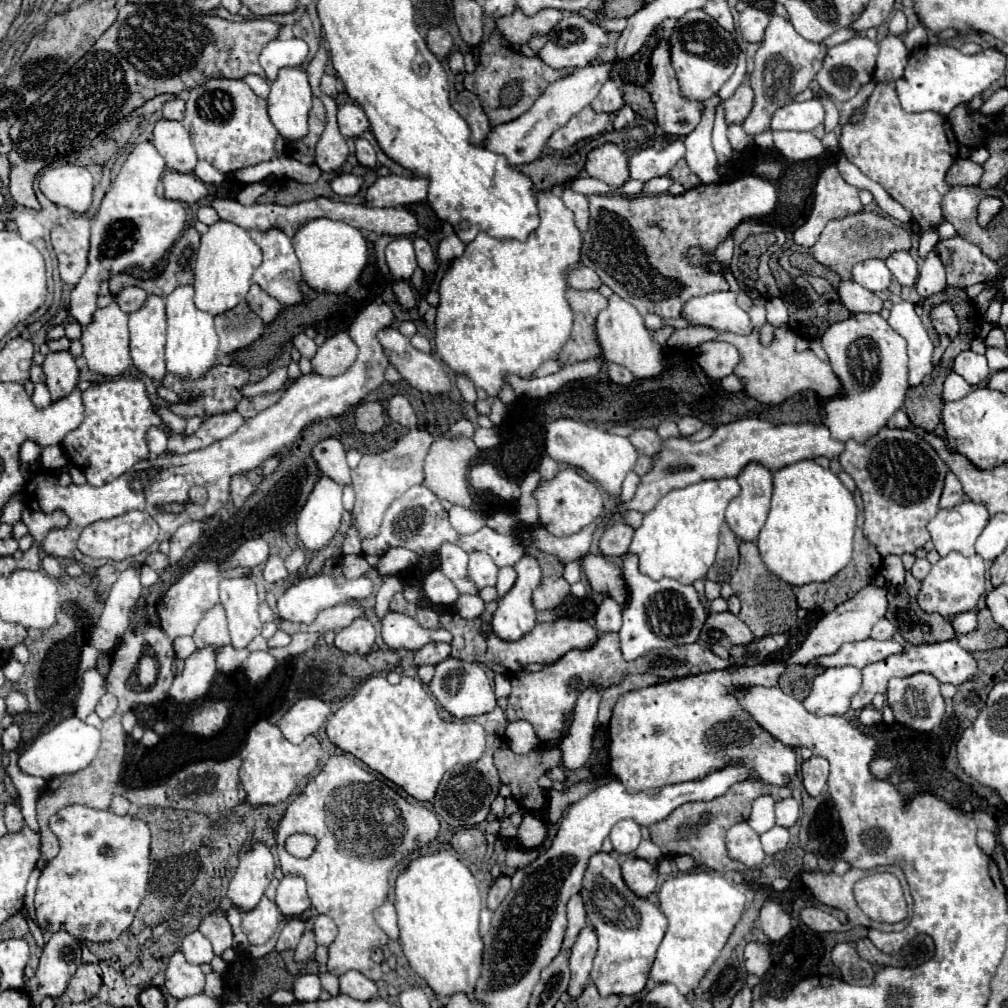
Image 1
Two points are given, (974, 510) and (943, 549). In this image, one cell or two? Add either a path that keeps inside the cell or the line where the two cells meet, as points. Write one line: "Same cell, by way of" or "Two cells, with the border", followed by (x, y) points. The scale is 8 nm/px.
Same cell, by way of (957, 528)

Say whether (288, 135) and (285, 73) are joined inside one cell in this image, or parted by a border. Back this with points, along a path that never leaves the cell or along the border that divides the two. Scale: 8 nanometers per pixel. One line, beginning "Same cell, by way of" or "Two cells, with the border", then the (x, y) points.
Same cell, by way of (292, 104)

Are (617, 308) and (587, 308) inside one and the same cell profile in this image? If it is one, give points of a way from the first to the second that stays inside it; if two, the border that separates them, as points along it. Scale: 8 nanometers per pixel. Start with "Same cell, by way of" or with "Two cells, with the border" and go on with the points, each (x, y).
Two cells, with the border (603, 361), (602, 347), (600, 346), (600, 341), (597, 337), (597, 330), (595, 325), (598, 314), (608, 307), (608, 299)

